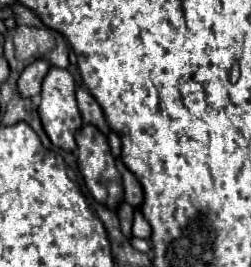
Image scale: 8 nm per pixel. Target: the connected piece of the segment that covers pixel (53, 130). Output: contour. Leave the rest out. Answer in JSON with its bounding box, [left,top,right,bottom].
[39,68,83,150]

